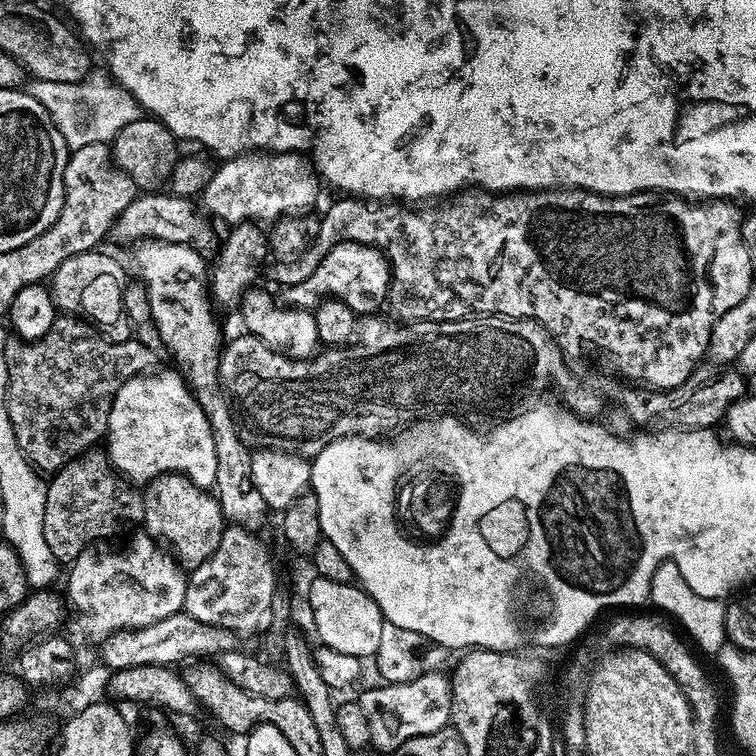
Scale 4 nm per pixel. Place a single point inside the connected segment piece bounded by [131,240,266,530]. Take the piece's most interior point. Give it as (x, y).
(175, 277)

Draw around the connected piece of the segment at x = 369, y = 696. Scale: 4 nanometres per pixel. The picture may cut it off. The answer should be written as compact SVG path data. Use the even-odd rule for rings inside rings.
M427 672L420 673L419 676L406 683L378 684L378 687L370 688L357 697L356 703L367 720L369 743L373 749L376 748L384 754L391 754L409 738L437 732L449 725L452 710L451 681L445 673L442 675L438 672Z

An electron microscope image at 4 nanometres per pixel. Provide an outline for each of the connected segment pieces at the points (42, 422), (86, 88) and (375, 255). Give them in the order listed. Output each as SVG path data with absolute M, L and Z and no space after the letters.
M58 318L42 338L21 342L12 338L2 354L8 363L8 417L14 438L33 468L54 474L77 456L101 443L108 430L108 415L118 390L130 378L153 371L156 356L144 344L129 338L99 340L93 329L80 318Z
M89 78L78 82L46 82L32 80L26 91L50 114L56 129L62 134L69 149L75 150L91 144L108 144L130 122L141 119L142 109L134 97L115 82L103 84L100 80Z
M346 240L342 244L335 245L304 282L285 287L281 291L283 293L281 301L289 307L312 310L321 300L332 297L346 303L356 315L370 316L374 312L370 308L360 308L360 304L373 304L379 309L387 301L390 282L388 257L381 249Z

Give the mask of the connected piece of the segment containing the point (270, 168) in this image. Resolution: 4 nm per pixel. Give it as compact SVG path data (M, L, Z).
M245 152L223 161L213 171L210 182L204 187L202 201L210 215L225 220L228 226L244 221L273 222L311 209L320 188L322 184L315 167L301 153Z

